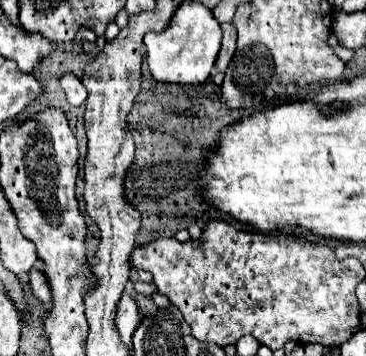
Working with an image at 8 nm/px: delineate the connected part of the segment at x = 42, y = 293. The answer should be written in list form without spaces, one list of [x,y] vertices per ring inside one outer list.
[[[30,268],[28,278],[30,278],[32,294],[42,302],[42,306],[44,306],[44,308],[48,308],[48,304],[50,304],[50,288],[48,288],[48,284],[46,284],[46,276],[42,276],[42,272],[40,272],[40,270]]]

